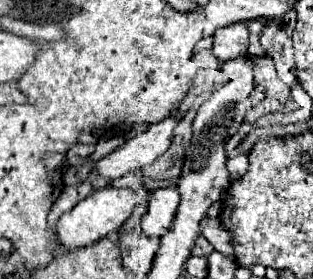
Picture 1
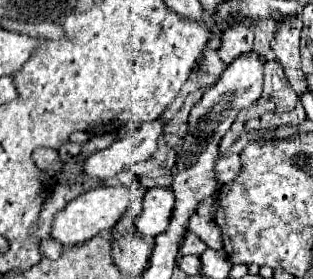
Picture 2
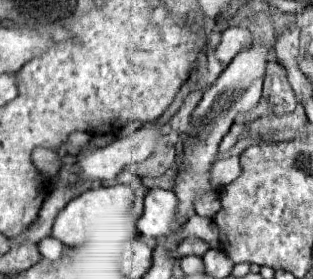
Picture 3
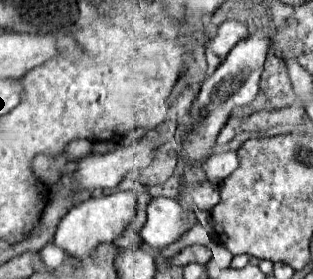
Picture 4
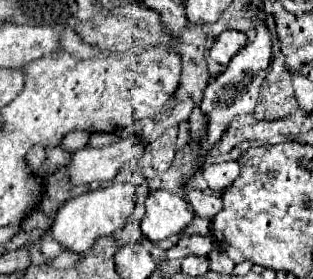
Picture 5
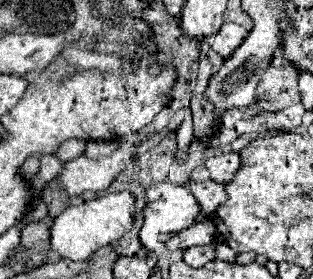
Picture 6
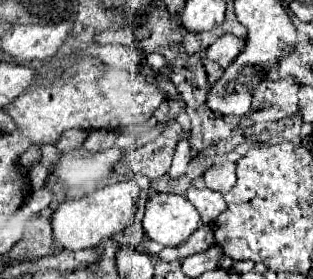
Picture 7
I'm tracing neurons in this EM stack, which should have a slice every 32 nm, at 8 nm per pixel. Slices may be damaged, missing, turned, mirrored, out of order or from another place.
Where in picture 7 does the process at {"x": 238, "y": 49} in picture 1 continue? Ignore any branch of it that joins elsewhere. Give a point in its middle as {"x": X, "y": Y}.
{"x": 228, "y": 47}

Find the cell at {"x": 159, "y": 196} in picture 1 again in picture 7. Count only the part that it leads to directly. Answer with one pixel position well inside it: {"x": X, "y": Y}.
{"x": 169, "y": 219}

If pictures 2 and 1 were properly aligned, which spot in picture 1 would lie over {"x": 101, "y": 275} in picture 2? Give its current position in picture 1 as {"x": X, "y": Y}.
{"x": 108, "y": 277}

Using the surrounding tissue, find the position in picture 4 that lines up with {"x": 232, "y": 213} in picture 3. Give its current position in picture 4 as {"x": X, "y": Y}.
{"x": 230, "y": 205}

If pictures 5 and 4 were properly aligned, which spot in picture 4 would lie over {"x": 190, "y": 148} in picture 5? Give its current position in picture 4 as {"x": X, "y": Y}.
{"x": 188, "y": 140}

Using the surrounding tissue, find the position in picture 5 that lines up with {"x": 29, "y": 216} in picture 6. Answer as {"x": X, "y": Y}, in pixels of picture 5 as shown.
{"x": 31, "y": 207}

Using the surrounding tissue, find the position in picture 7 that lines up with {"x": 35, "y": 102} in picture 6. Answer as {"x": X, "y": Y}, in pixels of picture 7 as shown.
{"x": 37, "y": 93}

